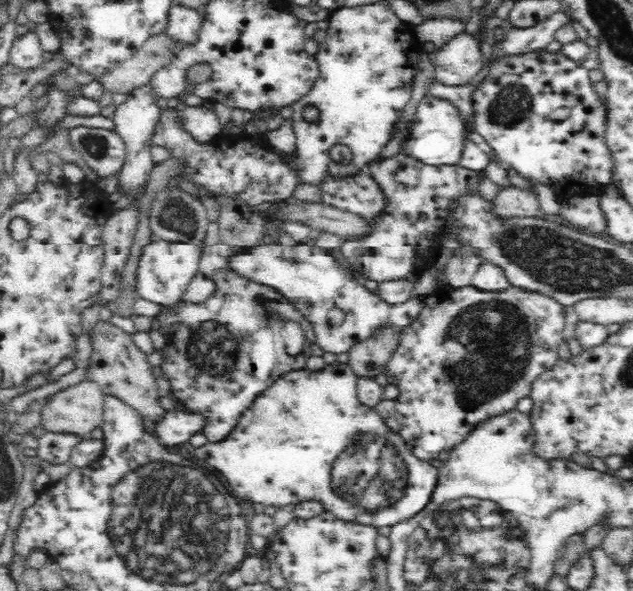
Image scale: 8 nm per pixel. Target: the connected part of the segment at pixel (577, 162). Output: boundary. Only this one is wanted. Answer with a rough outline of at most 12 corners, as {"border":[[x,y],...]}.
{"border":[[487,66],[473,127],[551,206],[612,179],[595,74]]}

